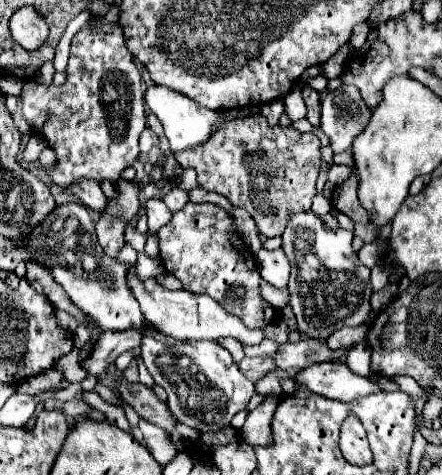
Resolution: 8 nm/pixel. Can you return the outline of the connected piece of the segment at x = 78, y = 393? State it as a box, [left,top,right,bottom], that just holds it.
[56,385,82,401]

